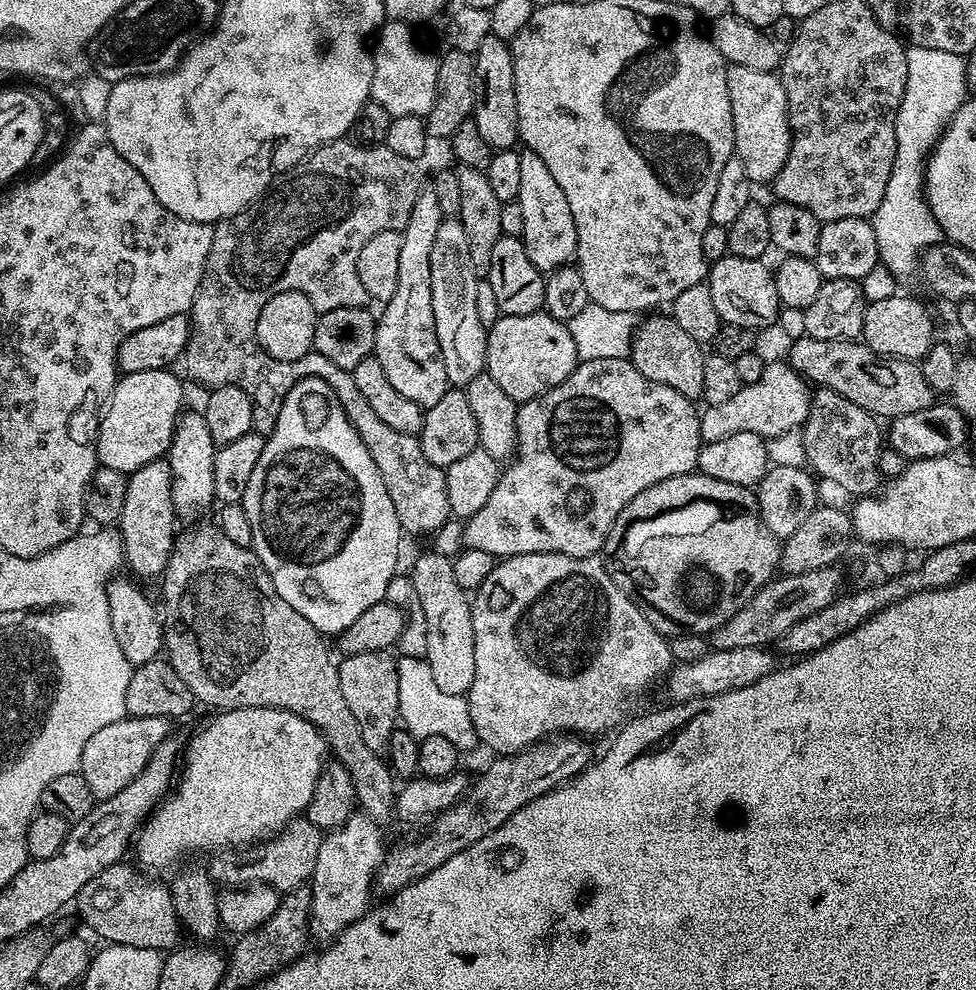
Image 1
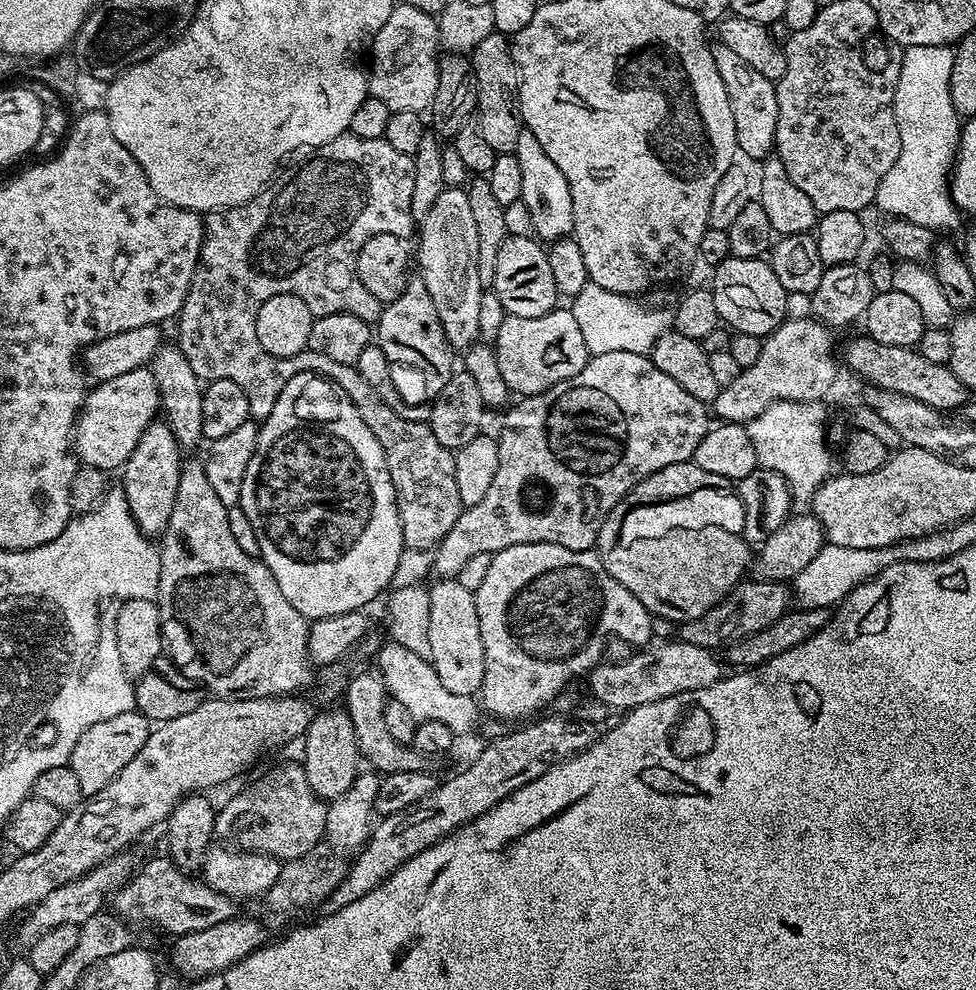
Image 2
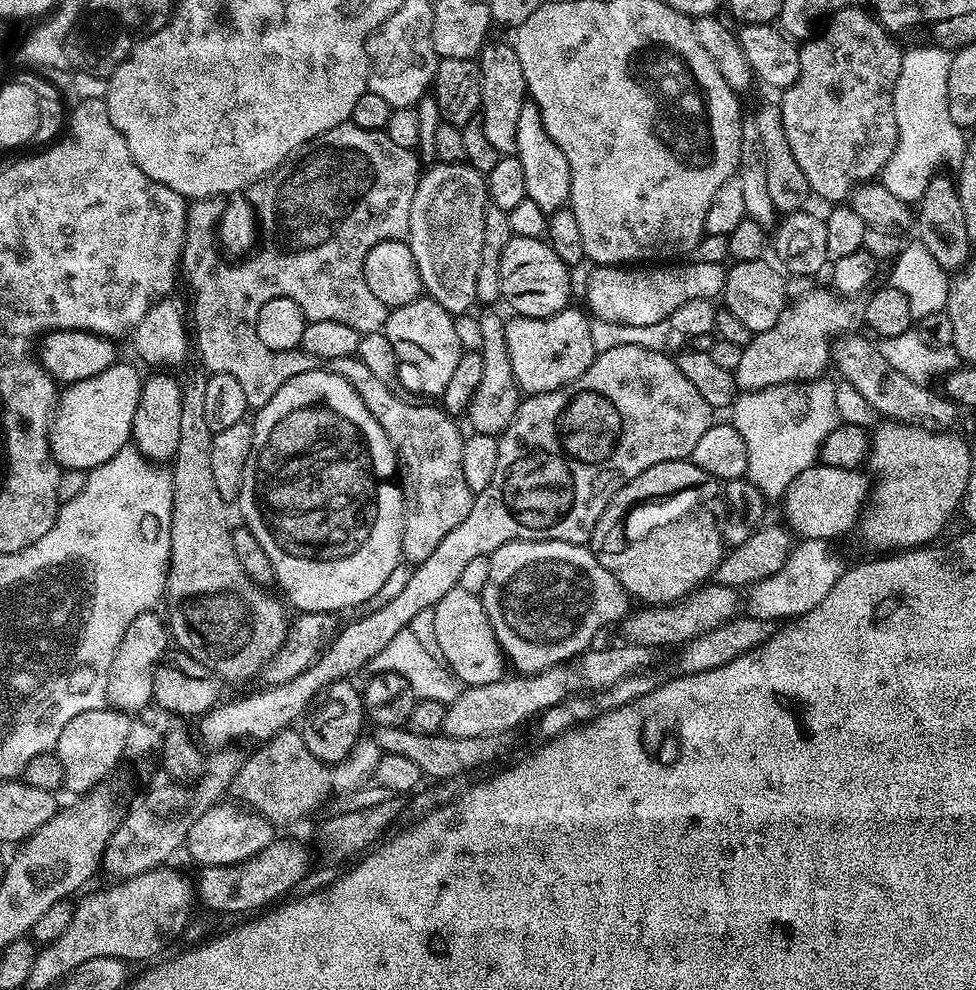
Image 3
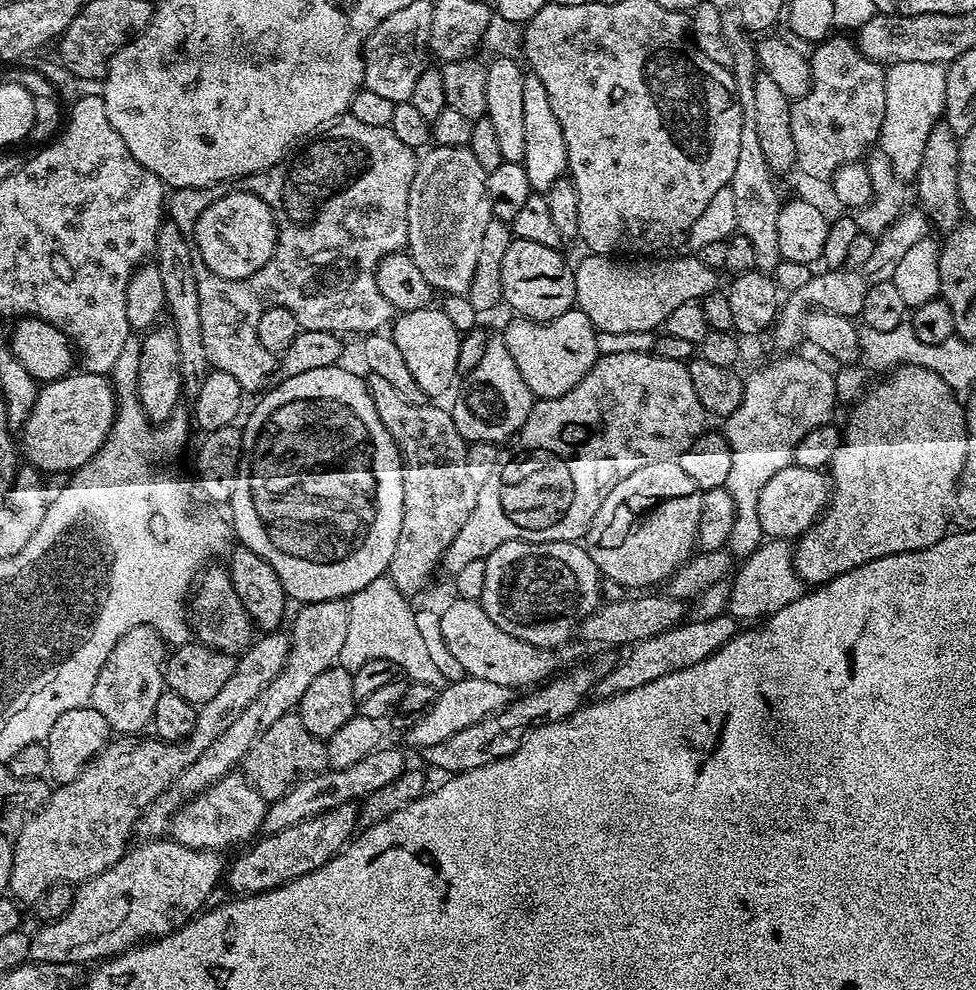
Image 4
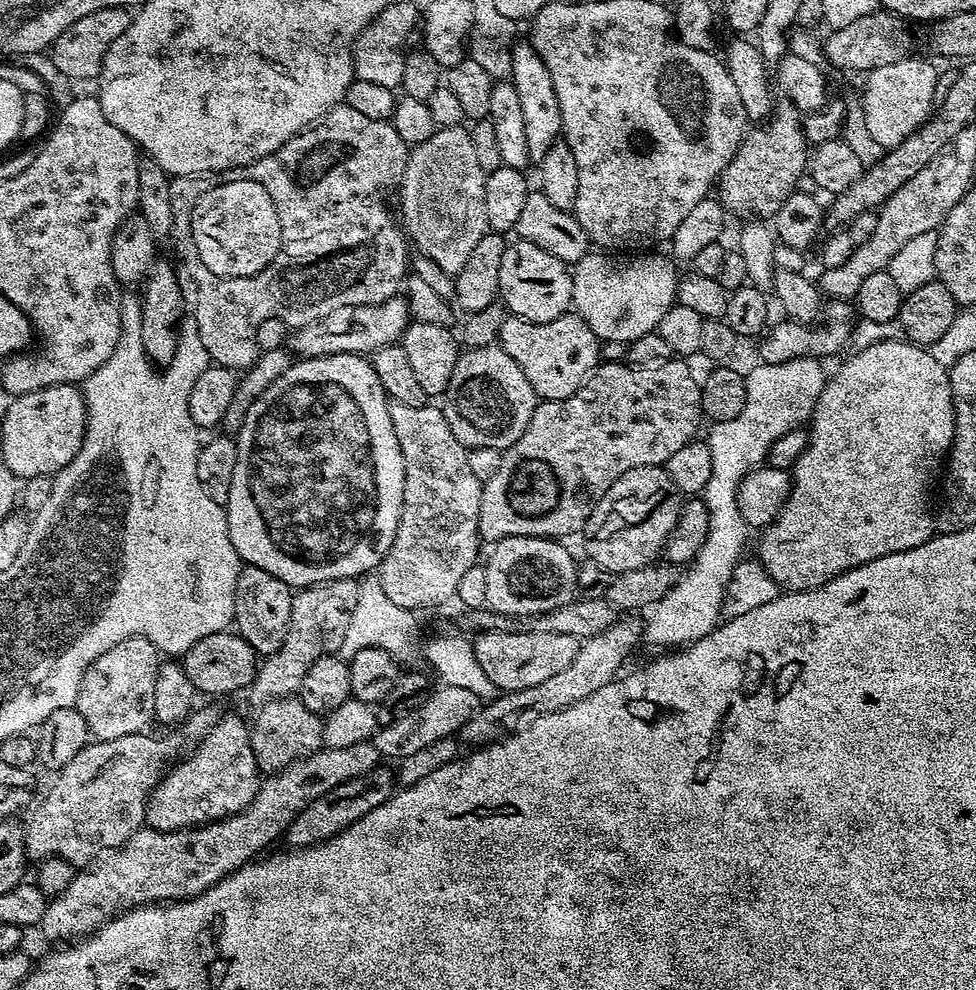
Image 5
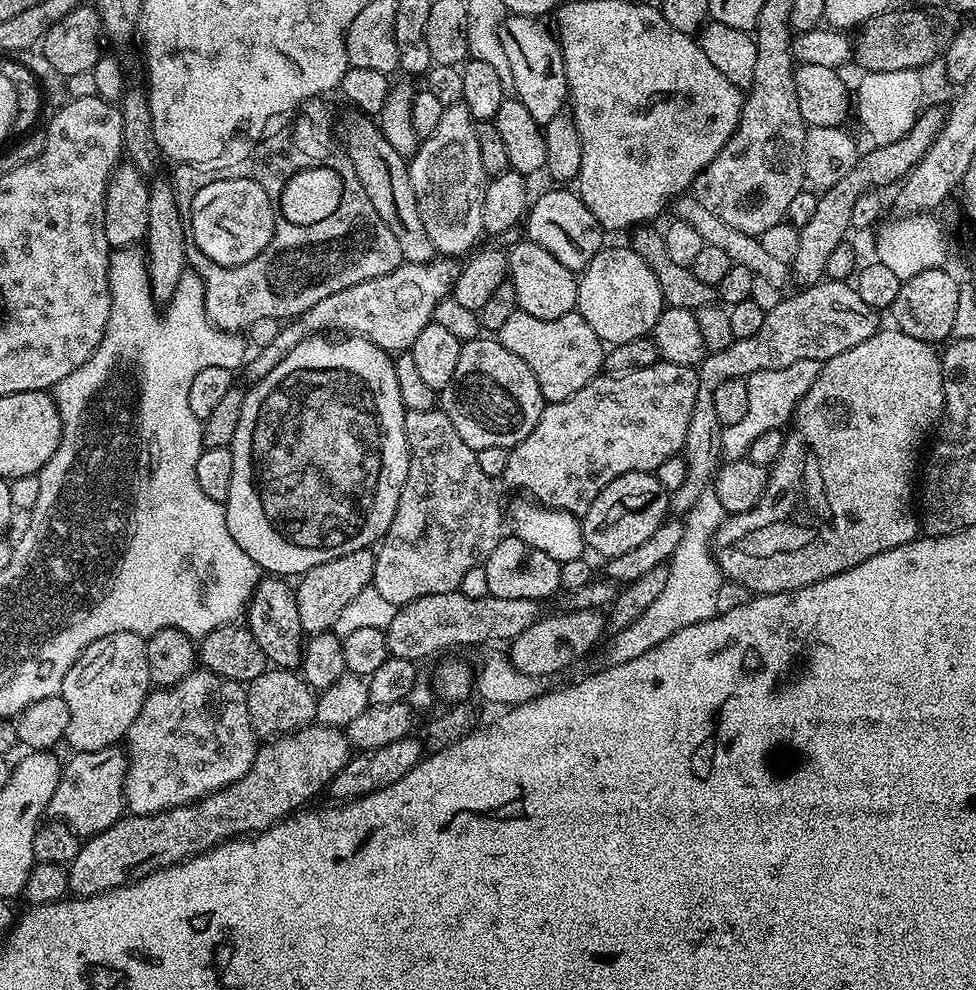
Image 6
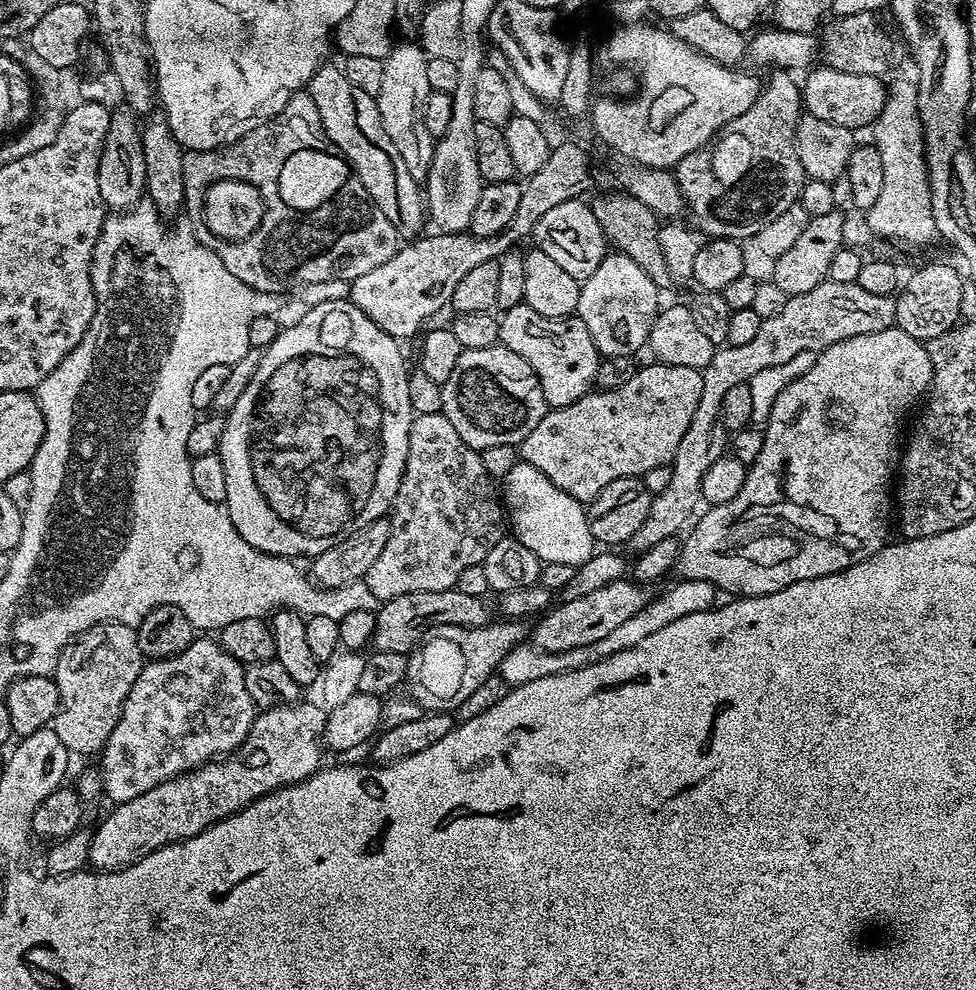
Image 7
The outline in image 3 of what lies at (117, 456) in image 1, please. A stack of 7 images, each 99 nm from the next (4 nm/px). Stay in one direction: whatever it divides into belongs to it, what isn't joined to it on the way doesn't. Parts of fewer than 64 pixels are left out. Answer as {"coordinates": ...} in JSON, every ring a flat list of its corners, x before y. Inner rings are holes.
{"coordinates":[[117,362,102,370,102,374,94,374,94,378,82,378,82,382,69,384,59,393,56,410,52,413,52,422,48,425,48,445,61,469,91,470,110,462,110,458,114,458,118,450,129,447,134,410,138,410,141,383,142,376,139,376,130,365]]}

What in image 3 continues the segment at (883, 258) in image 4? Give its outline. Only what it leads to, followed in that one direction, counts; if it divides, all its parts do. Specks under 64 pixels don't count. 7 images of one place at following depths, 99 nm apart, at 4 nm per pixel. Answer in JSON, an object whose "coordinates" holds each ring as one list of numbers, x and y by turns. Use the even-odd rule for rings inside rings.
{"coordinates":[[815,290,798,301,789,303,778,314,778,322,770,326,770,330,755,333,752,341,741,348,738,366,734,373,736,387,741,393,757,392,763,388,776,388,780,384,799,384,815,380,825,375,824,367,830,364,830,345,833,340,845,335,856,334,861,331,864,324,864,314,861,305,852,298,837,298,830,290,821,292]]}

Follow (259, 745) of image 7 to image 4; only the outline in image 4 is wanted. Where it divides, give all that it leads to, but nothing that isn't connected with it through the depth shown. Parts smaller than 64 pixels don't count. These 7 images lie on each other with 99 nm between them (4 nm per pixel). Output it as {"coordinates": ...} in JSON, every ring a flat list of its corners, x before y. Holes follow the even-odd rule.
{"coordinates":[[381,746,376,751,366,754,366,758,354,762,354,766,315,773,301,780,295,787,289,788,285,796,267,805,263,831,268,834,281,832,306,818,328,812,331,808,363,801,364,797,369,796,374,790,390,786,390,782,394,782,394,778,398,778,405,770,403,754,396,748],[171,838,140,842,135,848,136,845,125,852,118,863,110,866,110,870,79,885,72,897,70,910,66,910,61,920,41,923,40,929,31,933,30,957,35,963,91,965,119,956,127,948,135,948,153,938,171,936,209,903,208,895,215,890,219,880,221,883,226,872,226,860,221,853,182,846]]}

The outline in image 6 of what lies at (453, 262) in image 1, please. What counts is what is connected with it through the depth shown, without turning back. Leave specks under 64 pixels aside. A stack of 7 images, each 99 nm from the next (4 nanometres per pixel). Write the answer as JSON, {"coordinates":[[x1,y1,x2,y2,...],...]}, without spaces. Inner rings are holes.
{"coordinates":[[463,102,449,104,434,134,423,137,408,160,410,186,414,186,422,226,426,226,426,234,434,242,437,253,448,258,471,253,477,247,476,239,485,235,482,205,490,177,482,170,476,126,477,121]]}

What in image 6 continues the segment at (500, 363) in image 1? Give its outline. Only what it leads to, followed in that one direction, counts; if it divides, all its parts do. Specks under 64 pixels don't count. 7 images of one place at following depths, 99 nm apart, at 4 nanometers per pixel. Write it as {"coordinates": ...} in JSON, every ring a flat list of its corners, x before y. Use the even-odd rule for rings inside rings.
{"coordinates":[[517,310,500,327,498,339,502,346,506,346,506,350,510,350,510,354,518,354,518,358,530,366,540,392,548,402,562,402,578,394,582,386,601,375,604,366,605,345,598,334,590,330,586,318,582,318,575,310,553,320,534,318,534,314]]}

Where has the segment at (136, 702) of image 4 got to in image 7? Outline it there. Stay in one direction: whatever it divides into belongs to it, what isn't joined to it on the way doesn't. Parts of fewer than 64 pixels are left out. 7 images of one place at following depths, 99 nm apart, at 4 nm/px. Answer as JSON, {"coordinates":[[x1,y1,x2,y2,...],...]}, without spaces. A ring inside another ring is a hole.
{"coordinates":[[96,624,64,647,54,673,60,695,60,711,56,714,54,727,68,753,77,758,95,757,104,751,122,714,130,686,138,682,138,674,145,663,136,629,130,624]]}

